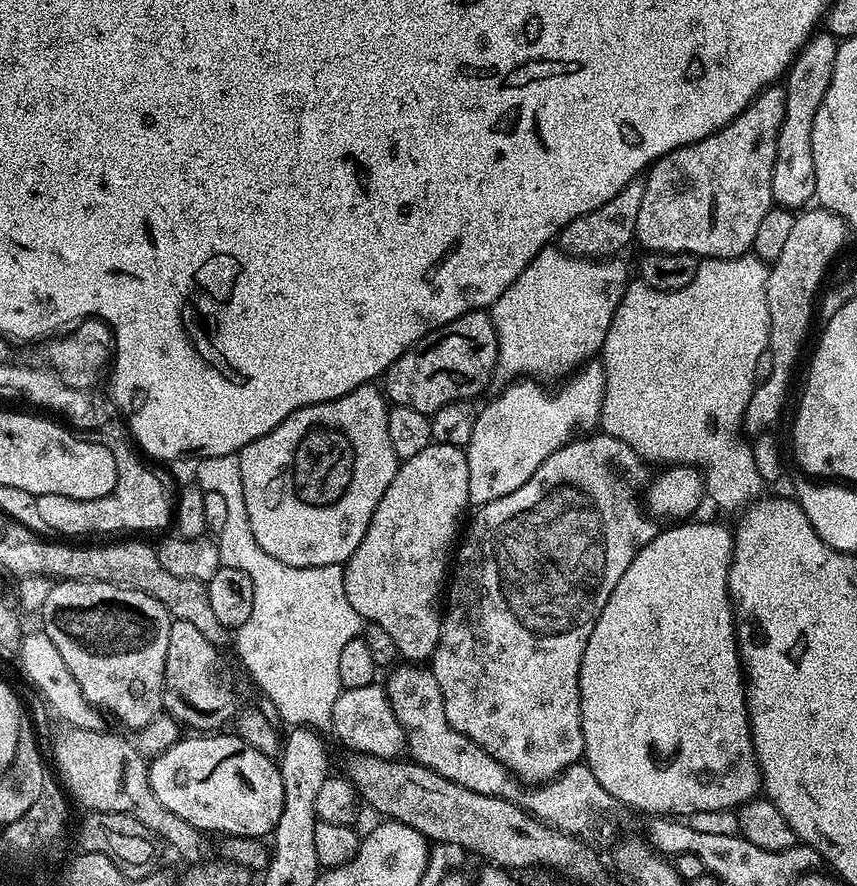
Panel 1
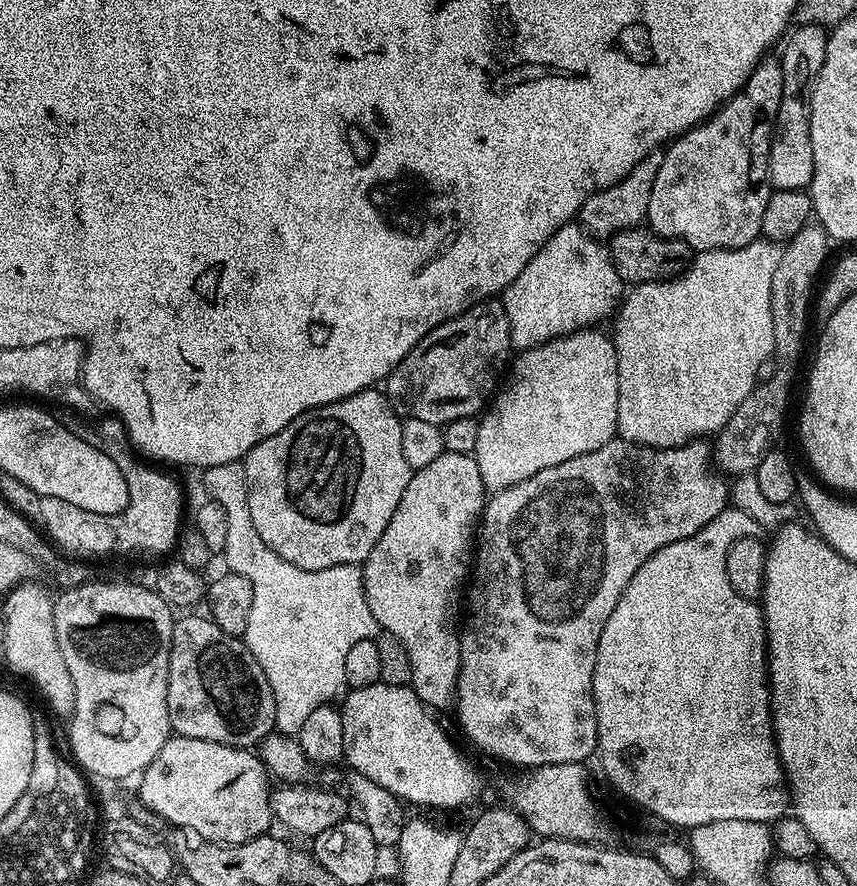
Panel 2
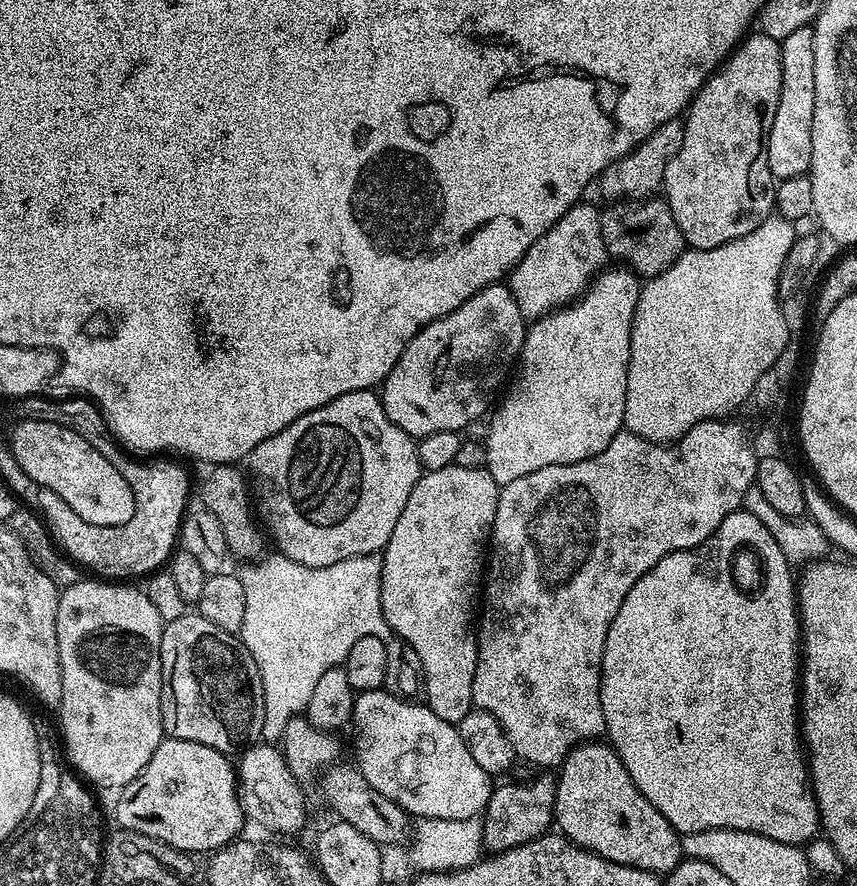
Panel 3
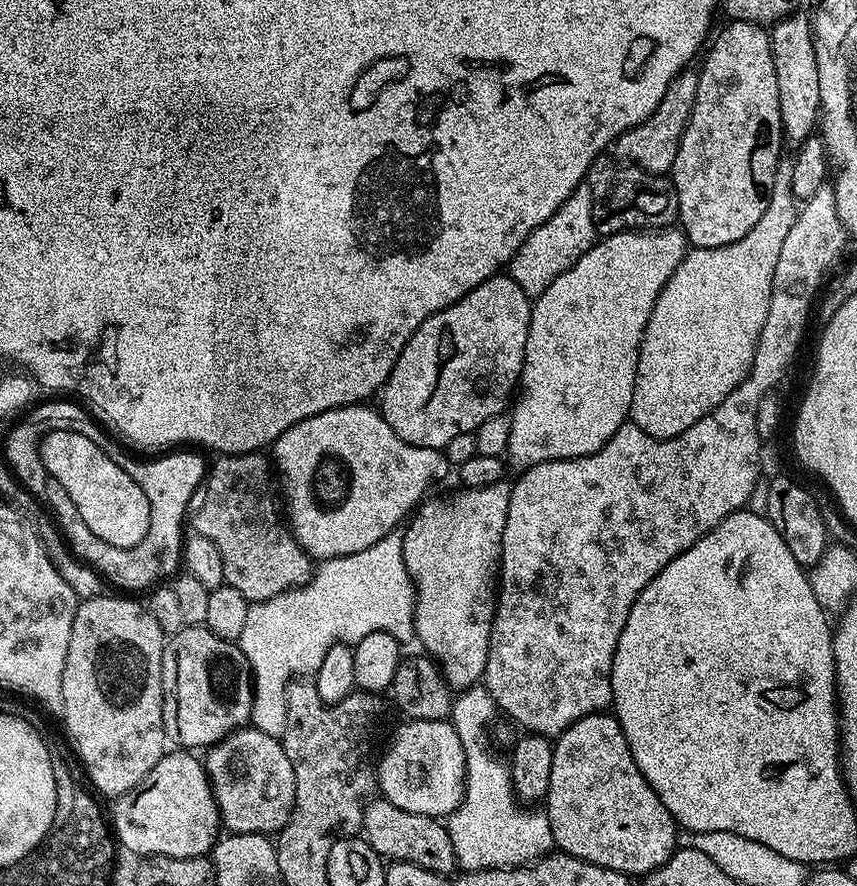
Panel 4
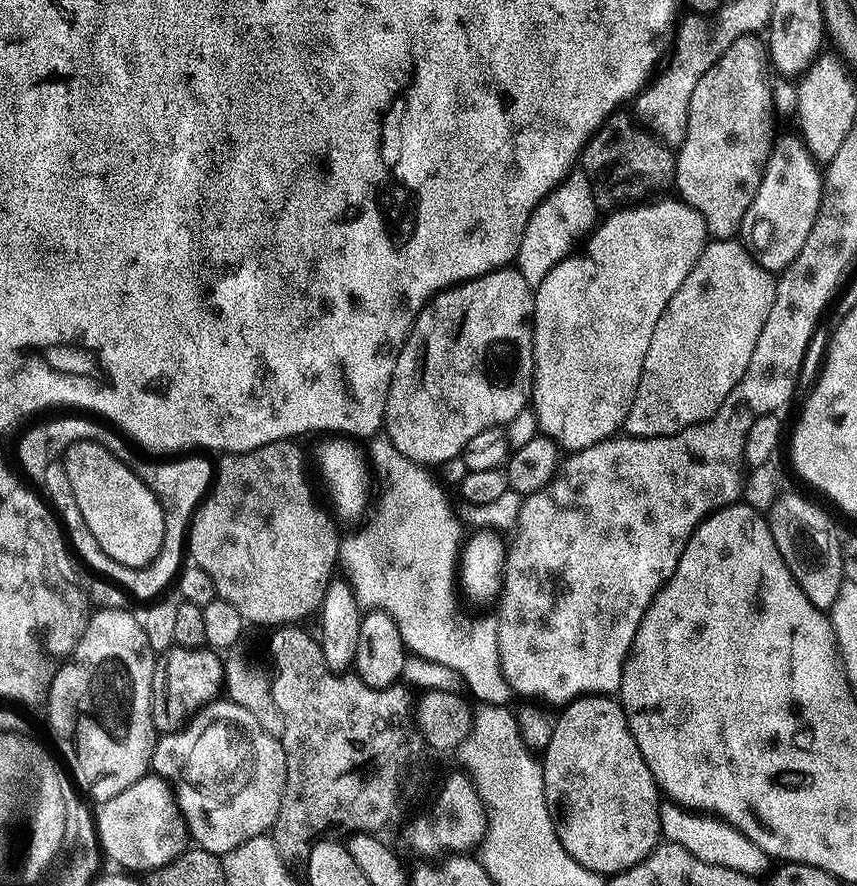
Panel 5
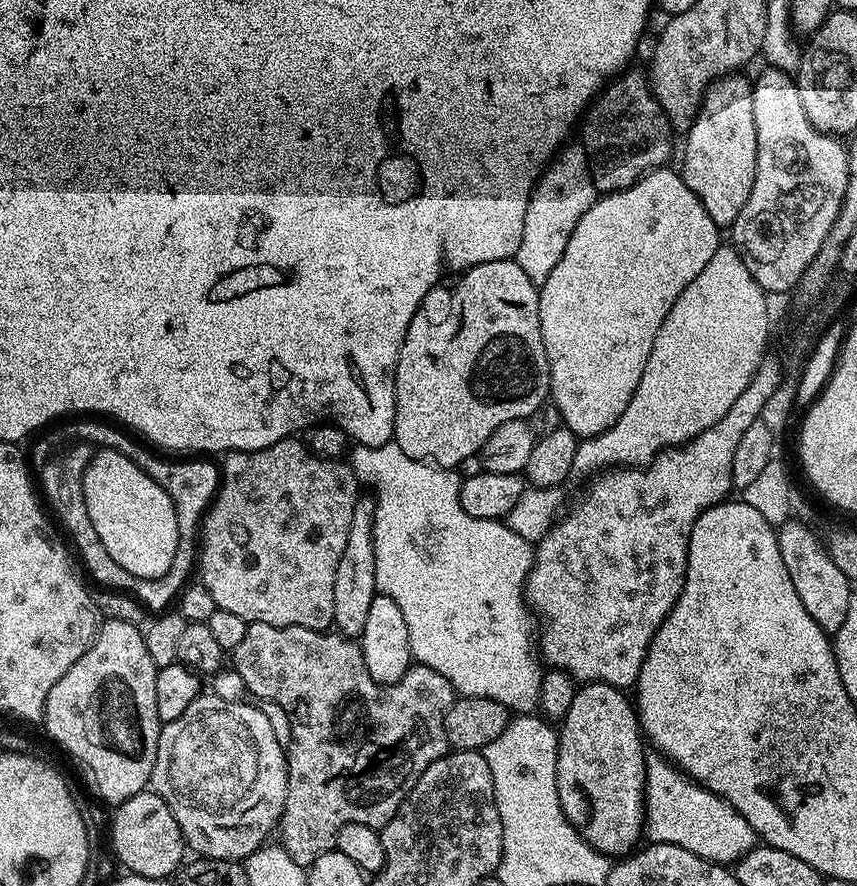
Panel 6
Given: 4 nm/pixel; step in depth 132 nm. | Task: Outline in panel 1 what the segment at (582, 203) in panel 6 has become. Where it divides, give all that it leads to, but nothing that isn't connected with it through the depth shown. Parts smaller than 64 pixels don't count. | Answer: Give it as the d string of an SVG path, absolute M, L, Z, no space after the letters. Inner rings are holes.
M549 246L541 250L539 254L528 263L526 270L522 270L522 274L518 274L518 278L514 278L514 282L510 282L508 289L492 303L490 315L492 317L492 325L496 331L496 337L498 338L496 367L499 375L501 377L503 375L512 376L508 378L544 378L540 376L571 377L577 368L593 359L593 357L603 349L604 343L606 342L606 330L610 330L610 322L614 318L614 310L618 310L618 302L622 298L622 294L629 283L628 268L620 261L620 258L574 256L571 252L565 252L556 246Z

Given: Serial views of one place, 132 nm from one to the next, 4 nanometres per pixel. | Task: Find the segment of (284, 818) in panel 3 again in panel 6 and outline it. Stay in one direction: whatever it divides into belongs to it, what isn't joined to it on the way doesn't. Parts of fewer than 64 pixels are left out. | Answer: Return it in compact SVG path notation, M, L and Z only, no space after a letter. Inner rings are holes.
M201 694L196 697L194 702L190 702L190 706L186 706L186 710L182 710L182 714L177 720L167 721L161 727L160 737L158 738L158 754L154 762L150 784L157 794L167 799L169 808L178 810L179 815L177 815L176 821L184 835L184 843L191 851L192 848L196 851L195 855L197 857L210 860L243 862L247 860L248 855L254 850L258 850L271 837L268 836L271 832L273 835L277 831L280 816L284 813L286 790L288 789L288 757L286 748L285 745L278 742L278 738L274 738L274 730L270 727L270 721L267 720L266 714L262 714L262 710L255 703L239 704L236 700L223 700L220 696Z

